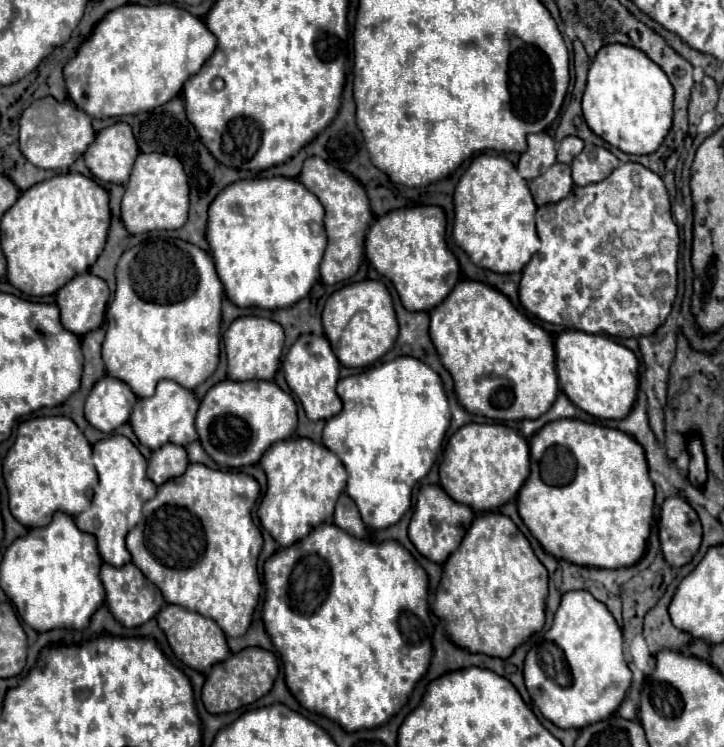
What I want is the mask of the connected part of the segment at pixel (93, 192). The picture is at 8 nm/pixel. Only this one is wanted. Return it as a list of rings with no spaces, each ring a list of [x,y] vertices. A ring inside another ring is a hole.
[[[79,172],[57,174],[49,180],[31,186],[29,190],[21,192],[19,200],[5,212],[1,220],[1,248],[5,258],[9,260],[7,280],[29,296],[55,294],[73,276],[87,272],[91,264],[95,264],[95,260],[99,258],[105,246],[109,220],[111,220],[111,210],[109,210],[107,190]]]

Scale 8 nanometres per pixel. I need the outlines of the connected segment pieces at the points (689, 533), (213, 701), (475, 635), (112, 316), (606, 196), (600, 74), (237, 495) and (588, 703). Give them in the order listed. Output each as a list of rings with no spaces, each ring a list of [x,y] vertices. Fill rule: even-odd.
[[[671,496],[661,506],[659,542],[669,566],[681,568],[691,562],[701,544],[701,524],[697,512],[681,496]]]
[[[243,648],[237,654],[231,654],[227,660],[215,664],[205,680],[201,698],[211,714],[221,714],[221,712],[231,712],[237,710],[239,706],[253,704],[259,700],[263,694],[267,694],[279,674],[279,662],[277,656],[265,648]]]
[[[483,512],[471,522],[459,548],[443,564],[443,576],[437,586],[433,612],[445,620],[449,638],[457,646],[471,652],[507,658],[513,648],[543,628],[547,580],[547,568],[539,562],[529,540],[519,532],[515,522],[501,512]]]
[[[149,238],[125,250],[117,262],[117,290],[107,308],[107,334],[103,362],[109,376],[127,380],[139,398],[151,396],[159,380],[175,380],[185,388],[197,388],[219,364],[221,348],[221,298],[223,284],[211,256],[199,246],[179,238]]]
[[[625,162],[619,168],[615,168],[601,182],[593,182],[593,184],[587,184],[587,186],[573,186],[569,196],[565,196],[557,204],[545,204],[545,206],[537,208],[537,234],[539,234],[539,240],[541,240],[541,252],[537,252],[529,260],[529,264],[523,268],[523,278],[521,278],[521,286],[519,286],[519,300],[531,314],[535,314],[537,318],[551,322],[551,324],[577,328],[577,330],[591,332],[591,334],[605,332],[605,334],[621,336],[621,338],[653,334],[665,322],[667,314],[671,312],[675,294],[677,294],[679,236],[677,236],[677,226],[673,222],[673,216],[671,216],[671,202],[669,202],[667,188],[655,172],[651,172],[649,168],[645,168],[639,162]]]
[[[607,44],[589,66],[583,116],[587,126],[611,146],[629,154],[651,154],[673,122],[673,86],[663,68],[643,50],[627,44]]]
[[[189,464],[185,474],[159,486],[157,496],[143,506],[143,520],[127,534],[133,564],[163,592],[163,598],[169,604],[183,604],[183,608],[211,616],[227,636],[243,636],[247,632],[261,594],[257,556],[263,546],[263,536],[251,516],[259,494],[257,480],[245,472]]]
[[[575,590],[565,592],[561,604],[553,616],[551,628],[545,632],[545,640],[531,648],[523,662],[523,678],[531,700],[541,714],[559,728],[583,728],[595,720],[605,720],[623,702],[627,688],[631,686],[631,670],[623,656],[623,634],[611,616],[609,608],[595,600],[591,592]]]

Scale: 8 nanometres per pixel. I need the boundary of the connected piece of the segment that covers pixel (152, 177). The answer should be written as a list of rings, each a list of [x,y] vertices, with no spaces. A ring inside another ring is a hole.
[[[149,152],[139,154],[125,196],[121,202],[121,220],[131,234],[141,234],[149,230],[173,230],[181,228],[187,220],[189,210],[189,178],[183,164],[175,156]]]

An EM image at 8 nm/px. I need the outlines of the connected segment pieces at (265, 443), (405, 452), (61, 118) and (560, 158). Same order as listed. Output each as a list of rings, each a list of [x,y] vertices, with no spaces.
[[[221,380],[201,400],[197,416],[199,442],[221,466],[239,468],[257,464],[275,440],[287,440],[297,428],[297,404],[273,380]]]
[[[399,356],[391,362],[377,362],[361,374],[339,380],[337,394],[343,400],[343,412],[327,420],[323,428],[323,444],[345,464],[349,474],[347,494],[355,500],[363,522],[377,530],[389,528],[411,508],[413,486],[427,476],[433,462],[442,453],[443,436],[451,420],[443,382],[427,364],[411,356]]]
[[[53,96],[39,98],[31,106],[27,106],[19,118],[19,150],[37,168],[69,168],[77,158],[83,156],[91,140],[95,140],[91,116],[77,108],[71,100],[59,102]]]
[[[567,136],[561,140],[559,148],[557,148],[557,162],[565,162],[571,164],[571,160],[583,150],[583,140],[577,136]]]

